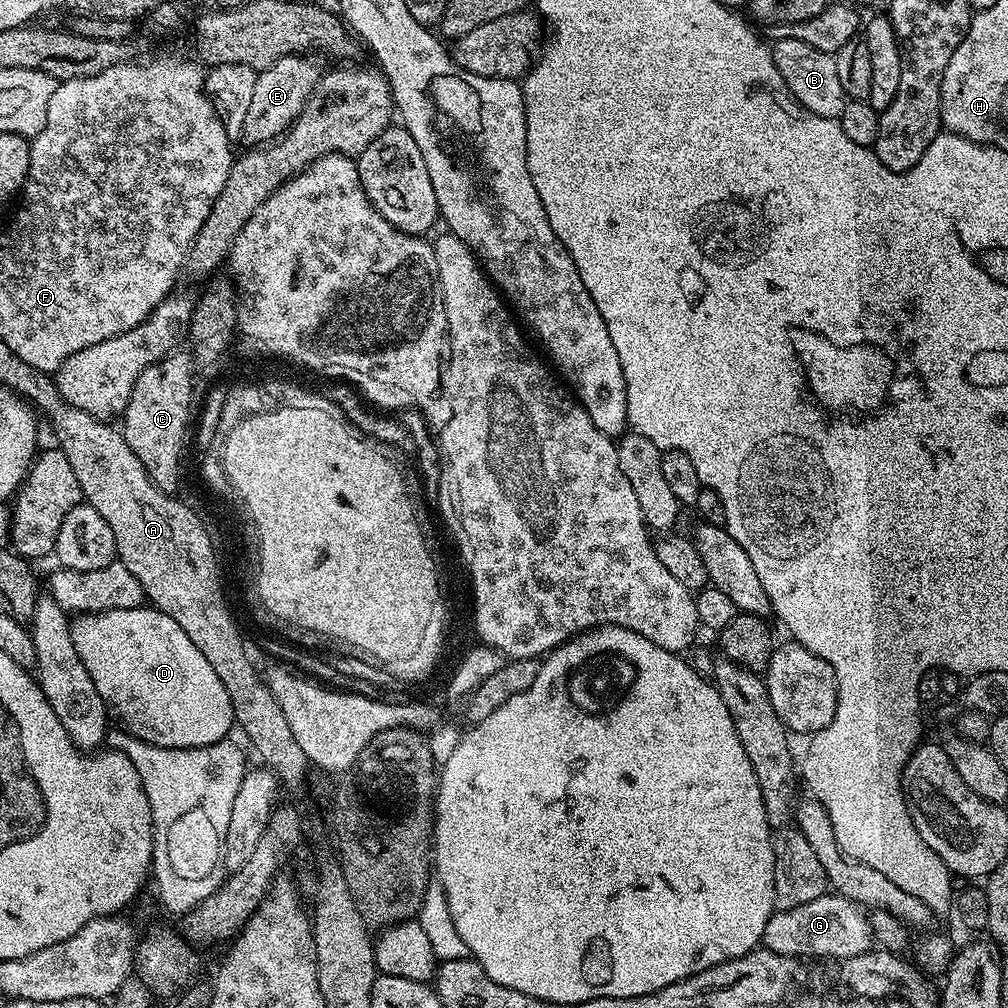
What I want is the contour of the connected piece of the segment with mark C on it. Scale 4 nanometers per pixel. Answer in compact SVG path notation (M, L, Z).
M180 351L169 352L164 359L146 366L146 370L138 374L122 417L122 431L130 450L138 454L138 462L142 462L149 478L169 494L175 493L180 484L180 459L184 456L184 439L194 413L194 407L189 403L189 353Z

